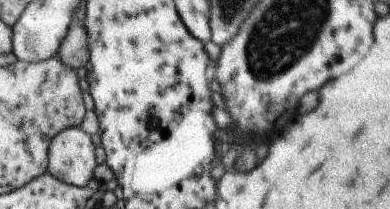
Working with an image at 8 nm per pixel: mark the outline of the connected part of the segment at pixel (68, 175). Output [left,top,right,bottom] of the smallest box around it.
[47,126,102,187]

